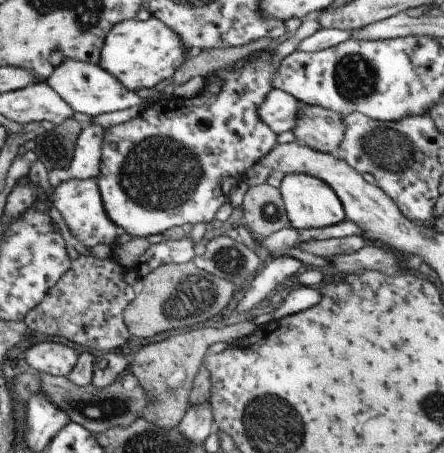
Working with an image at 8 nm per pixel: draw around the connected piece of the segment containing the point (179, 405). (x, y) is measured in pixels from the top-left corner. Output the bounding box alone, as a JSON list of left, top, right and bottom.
[129,320,259,428]

